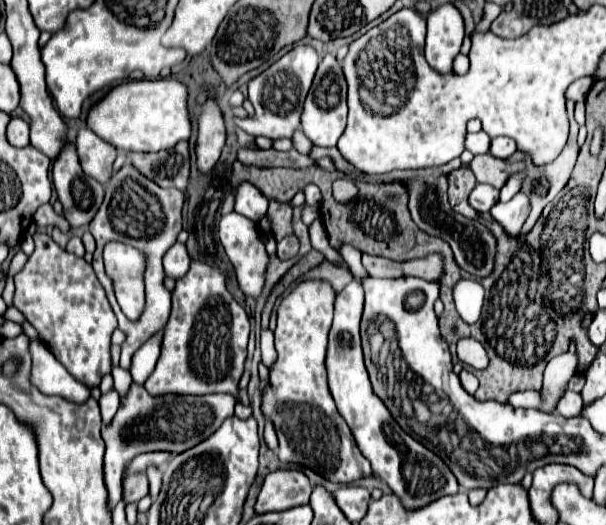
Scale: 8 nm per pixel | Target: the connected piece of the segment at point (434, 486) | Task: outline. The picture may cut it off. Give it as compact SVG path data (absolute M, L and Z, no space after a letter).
M358 281L348 283L336 297L334 305L334 323L330 329L330 343L326 355L328 369L328 385L330 393L336 401L336 407L344 421L348 423L360 451L372 463L372 469L388 483L392 493L404 503L404 509L420 509L428 503L458 493L458 483L446 463L412 439L402 427L392 419L388 407L384 407L382 399L372 391L368 371L364 367L362 347L360 347L360 317L364 307L364 291Z

